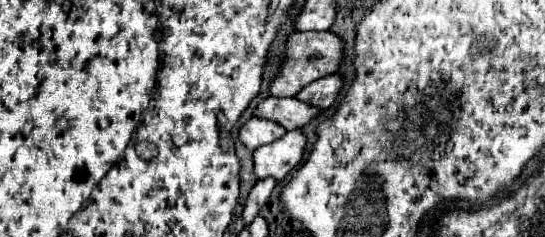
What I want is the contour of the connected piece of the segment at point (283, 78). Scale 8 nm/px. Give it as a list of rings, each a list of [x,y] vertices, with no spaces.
[[[295,31],[287,41],[289,59],[285,61],[277,79],[271,83],[271,95],[273,97],[295,97],[305,85],[321,77],[337,73],[345,57],[343,49],[345,49],[345,43],[341,41],[339,35],[331,31]]]

